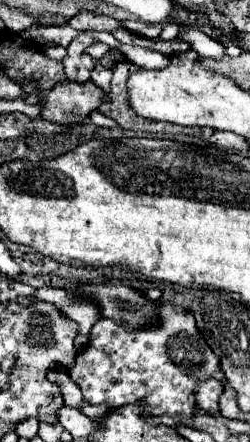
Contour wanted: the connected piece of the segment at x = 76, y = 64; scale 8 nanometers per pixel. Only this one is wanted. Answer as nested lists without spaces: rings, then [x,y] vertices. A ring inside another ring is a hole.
[[[81,31],[67,47],[67,57],[63,57],[65,75],[69,81],[85,83],[91,77],[91,69],[95,67],[95,59],[85,53],[87,47],[91,47],[97,39],[89,31]]]

